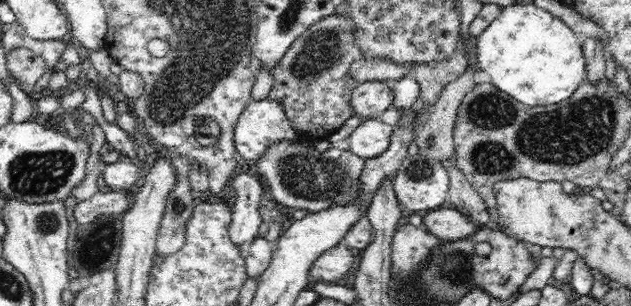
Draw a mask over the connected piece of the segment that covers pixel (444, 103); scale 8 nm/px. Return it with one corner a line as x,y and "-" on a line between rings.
468,68
457,80
445,86
415,136
419,153
438,160
444,166
454,151
457,110
465,94
475,86
475,72
475,68

